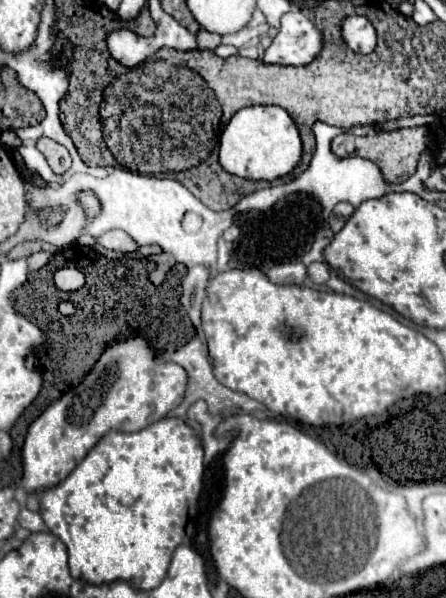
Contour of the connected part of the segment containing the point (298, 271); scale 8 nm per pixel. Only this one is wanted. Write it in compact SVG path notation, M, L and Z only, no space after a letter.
M286 262L272 266L266 274L276 284L300 284L306 278L306 266L302 262Z

